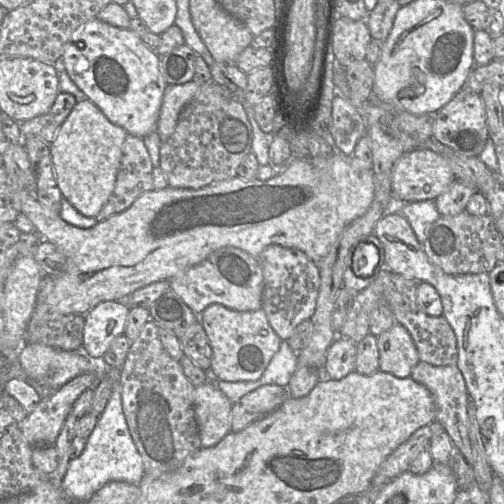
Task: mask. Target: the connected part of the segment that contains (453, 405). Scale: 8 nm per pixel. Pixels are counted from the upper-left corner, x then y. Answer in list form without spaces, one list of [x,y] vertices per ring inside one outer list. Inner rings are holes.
[[[419,360],[416,366],[412,368],[409,377],[425,386],[430,391],[434,400],[435,421],[438,421],[443,426],[455,448],[461,452],[467,463],[472,467],[474,457],[469,437],[469,394],[464,377],[456,364],[434,366]]]

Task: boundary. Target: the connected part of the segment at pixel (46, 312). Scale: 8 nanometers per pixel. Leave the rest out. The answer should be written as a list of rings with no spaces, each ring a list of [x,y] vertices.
[[[43,275],[37,294],[37,300],[28,322],[25,342],[40,343],[56,349],[68,352],[78,352],[83,347],[83,331],[85,315],[82,314],[61,314],[47,303],[47,296],[53,291],[55,276]]]

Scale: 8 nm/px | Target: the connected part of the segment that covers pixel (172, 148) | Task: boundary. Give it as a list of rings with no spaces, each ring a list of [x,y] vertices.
[[[212,81],[200,83],[199,90],[180,113],[171,137],[160,149],[160,168],[163,170],[168,187],[199,189],[211,183],[234,178],[244,157],[252,152],[253,131],[244,105],[223,96],[223,88]]]

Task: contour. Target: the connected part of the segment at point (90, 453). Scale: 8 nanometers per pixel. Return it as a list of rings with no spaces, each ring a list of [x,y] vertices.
[[[120,371],[120,381],[115,385],[115,387],[112,390],[110,399],[105,407],[105,409],[102,411],[101,415],[98,417],[98,421],[93,429],[93,431],[90,433],[88,438],[86,439],[86,445],[80,456],[77,458],[74,458],[73,460],[70,460],[67,466],[66,473],[63,477],[63,480],[60,484],[62,492],[65,496],[65,498],[70,501],[71,503],[80,503],[89,500],[100,488],[102,488],[105,484],[112,482],[112,481],[122,481],[122,482],[128,482],[131,484],[139,484],[143,478],[143,476],[146,474],[144,470],[144,464],[142,461],[142,457],[140,453],[138,452],[136,445],[132,439],[132,436],[130,434],[126,418],[123,412],[122,407],[122,393],[121,393],[121,371]]]

